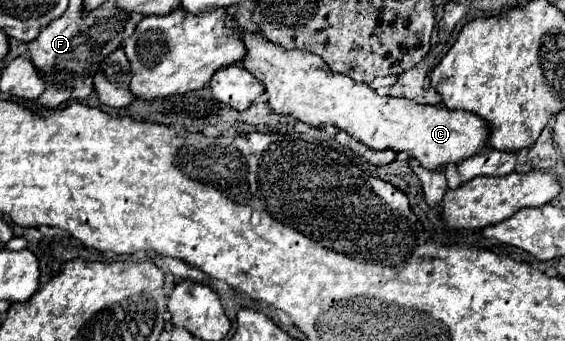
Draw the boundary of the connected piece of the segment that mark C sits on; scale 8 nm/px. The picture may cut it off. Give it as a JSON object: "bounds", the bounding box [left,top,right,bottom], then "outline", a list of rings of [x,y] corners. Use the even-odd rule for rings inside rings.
{"bounds":[242,31,490,171],"outline":[[[242,31],[246,57],[242,65],[264,83],[268,107],[278,115],[294,115],[312,127],[330,123],[370,149],[392,149],[410,153],[420,167],[436,171],[446,165],[458,165],[468,157],[488,149],[490,129],[484,119],[474,113],[450,111],[434,105],[422,105],[412,99],[380,97],[370,85],[360,85],[346,75],[336,75],[328,65],[308,51],[276,47],[260,33]]]}

